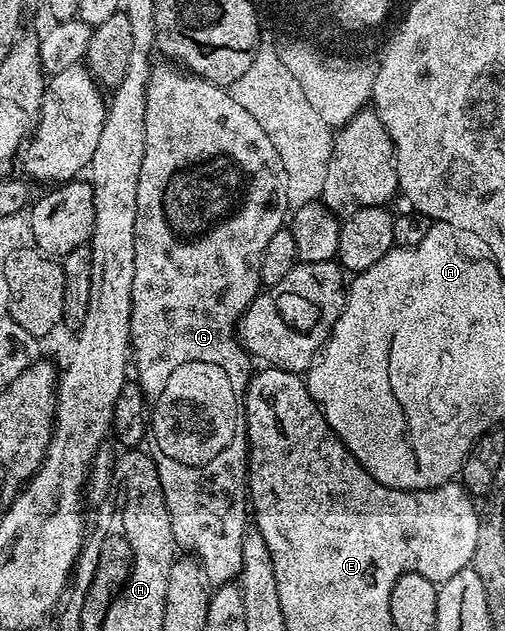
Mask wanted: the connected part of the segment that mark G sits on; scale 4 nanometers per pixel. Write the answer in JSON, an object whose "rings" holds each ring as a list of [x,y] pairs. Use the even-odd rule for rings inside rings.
{"rings":[[[162,63],[166,65],[155,64],[150,70],[148,79],[148,108],[144,110],[144,163],[140,163],[140,183],[136,187],[136,227],[134,228],[134,270],[132,271],[132,293],[130,295],[130,348],[132,350],[132,369],[138,372],[136,383],[142,389],[142,396],[146,399],[148,406],[148,433],[152,438],[154,436],[153,459],[158,468],[160,475],[160,487],[164,491],[164,503],[168,507],[168,515],[172,519],[172,535],[174,536],[175,546],[187,554],[193,555],[198,564],[202,566],[202,575],[206,578],[211,586],[217,587],[229,585],[241,574],[242,571],[242,544],[244,535],[248,528],[248,442],[246,439],[246,389],[250,385],[252,376],[252,358],[249,353],[242,347],[241,341],[236,336],[236,326],[241,319],[242,313],[247,307],[255,301],[263,288],[260,279],[260,258],[264,256],[264,247],[268,244],[272,235],[283,228],[288,221],[288,210],[291,203],[288,199],[288,175],[285,174],[284,166],[280,161],[280,155],[276,153],[275,147],[264,133],[264,129],[248,115],[243,107],[240,107],[235,100],[230,99],[227,90],[220,85],[213,85],[211,81],[206,81],[203,77],[197,77],[195,73],[187,71],[174,63]]]}

